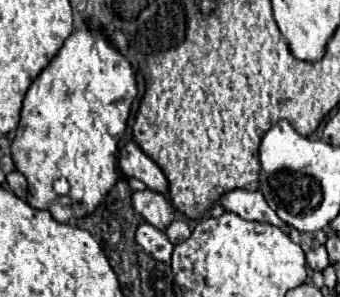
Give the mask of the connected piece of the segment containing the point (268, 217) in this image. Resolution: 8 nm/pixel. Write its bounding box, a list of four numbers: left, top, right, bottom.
[221,189,291,233]

